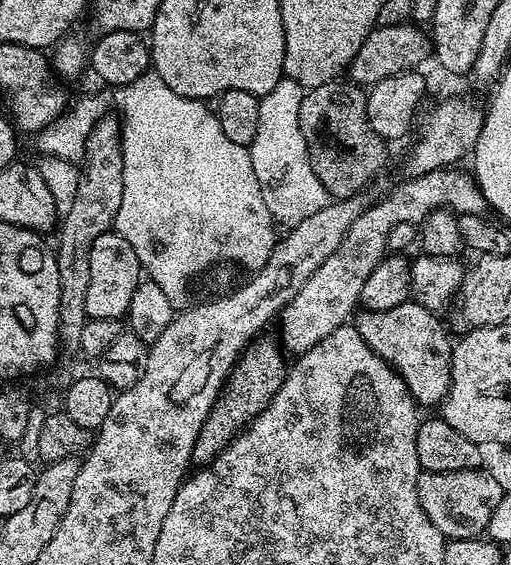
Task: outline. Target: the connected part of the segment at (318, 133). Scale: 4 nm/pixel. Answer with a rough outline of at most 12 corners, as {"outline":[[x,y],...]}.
{"outline":[[309,88],[300,129],[334,199],[359,194],[386,163],[367,92]]}

